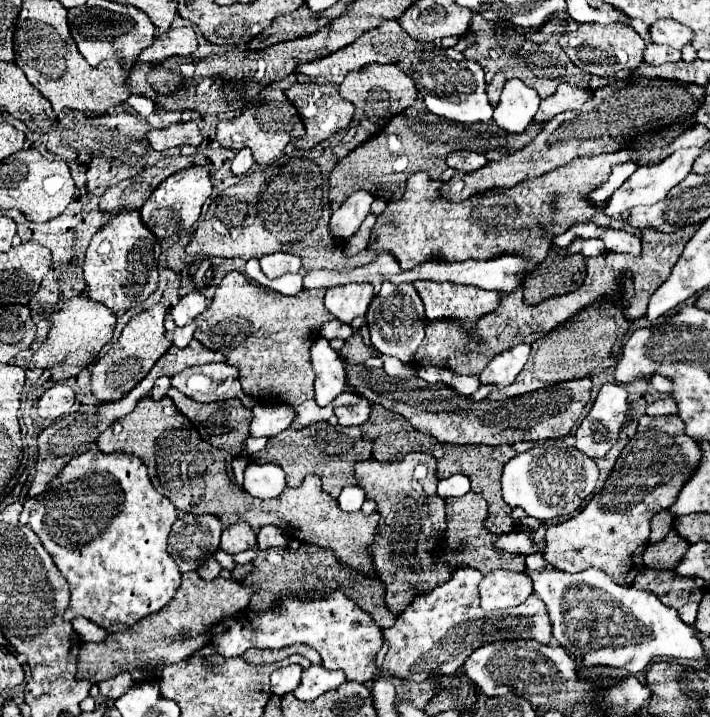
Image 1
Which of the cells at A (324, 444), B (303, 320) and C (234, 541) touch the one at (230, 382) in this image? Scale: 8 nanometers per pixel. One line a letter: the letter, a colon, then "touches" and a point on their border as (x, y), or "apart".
A: apart
B: touches (238, 374)
C: apart

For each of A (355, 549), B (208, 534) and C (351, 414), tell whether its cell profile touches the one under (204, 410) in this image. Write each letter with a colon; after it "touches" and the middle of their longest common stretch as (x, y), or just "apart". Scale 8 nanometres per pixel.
A: touches (197, 428)
B: apart
C: apart

